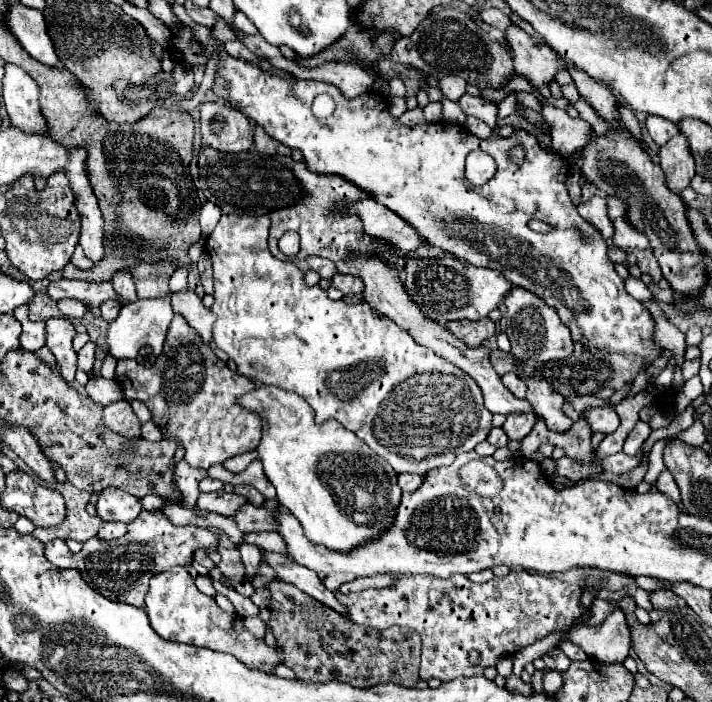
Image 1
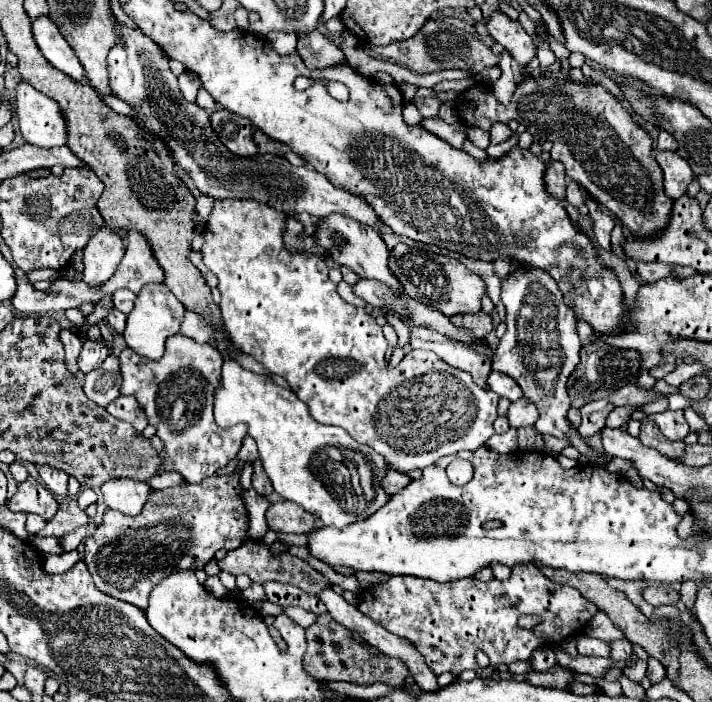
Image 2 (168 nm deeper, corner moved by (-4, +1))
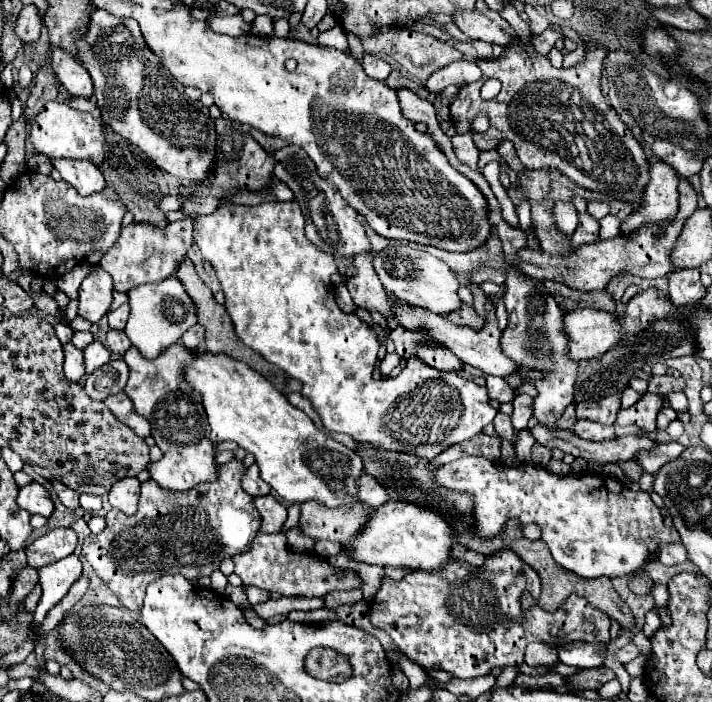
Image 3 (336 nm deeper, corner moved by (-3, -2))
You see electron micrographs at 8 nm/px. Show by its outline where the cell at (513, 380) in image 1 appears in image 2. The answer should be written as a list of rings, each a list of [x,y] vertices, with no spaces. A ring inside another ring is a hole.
[[[492,372],[492,374],[488,376],[488,386],[490,386],[490,390],[494,390],[496,394],[500,394],[500,396],[512,400],[512,402],[522,396],[520,386],[518,386],[512,378],[508,378],[506,374],[500,374],[500,372]]]

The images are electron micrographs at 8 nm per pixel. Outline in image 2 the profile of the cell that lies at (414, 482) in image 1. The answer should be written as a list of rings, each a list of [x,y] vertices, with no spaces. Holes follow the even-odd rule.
[[[388,470],[388,474],[384,476],[384,488],[388,490],[388,494],[396,494],[396,492],[404,490],[410,482],[412,482],[412,478],[408,474],[402,474],[396,470]]]

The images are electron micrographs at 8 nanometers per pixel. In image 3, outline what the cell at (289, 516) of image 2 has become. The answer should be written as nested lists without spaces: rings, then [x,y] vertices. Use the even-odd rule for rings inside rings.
[[[307,501],[301,505],[299,527],[309,537],[347,543],[363,531],[363,525],[373,509],[375,507],[367,507],[365,503],[341,505],[339,509],[333,509],[319,501]]]

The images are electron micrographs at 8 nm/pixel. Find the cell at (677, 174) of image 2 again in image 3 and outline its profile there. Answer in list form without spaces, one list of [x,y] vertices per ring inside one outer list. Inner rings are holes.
[[[663,161],[651,165],[651,181],[645,189],[643,203],[639,209],[629,213],[621,223],[621,235],[629,235],[643,225],[659,225],[665,221],[673,221],[679,209],[679,193],[677,193],[679,175],[669,169]]]

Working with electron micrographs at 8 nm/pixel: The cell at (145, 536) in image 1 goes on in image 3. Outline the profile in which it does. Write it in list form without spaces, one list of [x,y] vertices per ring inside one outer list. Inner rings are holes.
[[[231,459],[219,465],[219,477],[215,481],[199,483],[187,493],[145,481],[141,485],[139,509],[133,517],[119,513],[119,509],[107,513],[105,531],[85,539],[83,555],[99,579],[119,597],[123,607],[139,611],[145,587],[155,577],[169,573],[179,573],[189,581],[209,577],[225,557],[249,549],[247,545],[257,535],[261,517],[253,505],[253,497],[241,489],[243,473],[243,463]]]

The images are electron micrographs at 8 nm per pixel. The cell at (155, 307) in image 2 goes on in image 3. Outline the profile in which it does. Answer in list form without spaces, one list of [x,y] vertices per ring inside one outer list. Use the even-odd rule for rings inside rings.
[[[167,277],[151,285],[139,285],[131,289],[127,295],[131,313],[125,325],[125,333],[131,339],[131,343],[143,353],[143,357],[157,357],[169,345],[177,343],[181,335],[197,323],[197,309],[191,297],[187,297],[187,291],[177,277]]]

